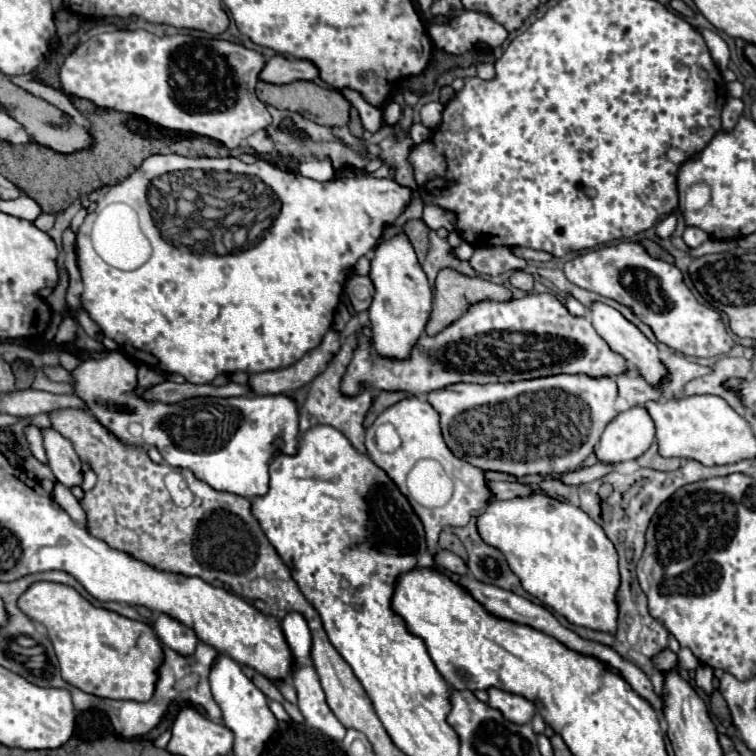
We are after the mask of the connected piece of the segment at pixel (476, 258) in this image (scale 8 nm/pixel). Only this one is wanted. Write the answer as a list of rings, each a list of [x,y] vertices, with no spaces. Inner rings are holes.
[[[487,245],[483,249],[475,247],[475,253],[469,263],[477,273],[489,275],[489,277],[497,277],[507,271],[523,269],[527,265],[527,261],[521,257],[515,257],[509,247],[493,247],[493,245]]]

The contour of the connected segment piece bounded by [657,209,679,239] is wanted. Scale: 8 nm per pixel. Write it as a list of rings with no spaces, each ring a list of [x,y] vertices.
[[[675,209],[671,215],[667,215],[667,217],[657,225],[657,235],[659,235],[661,239],[667,239],[667,237],[673,233],[673,229],[675,229],[675,225],[677,225],[677,217],[679,217],[679,209]]]

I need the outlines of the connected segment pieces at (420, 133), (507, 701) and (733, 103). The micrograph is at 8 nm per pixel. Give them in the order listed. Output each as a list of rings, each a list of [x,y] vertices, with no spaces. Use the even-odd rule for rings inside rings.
[[[417,123],[417,125],[411,127],[411,139],[413,139],[413,143],[419,145],[419,141],[427,141],[427,137],[431,137],[431,129],[427,129],[425,125]]]
[[[495,687],[487,689],[487,695],[489,695],[487,705],[491,705],[493,709],[499,709],[503,713],[503,717],[507,717],[507,721],[511,721],[515,725],[525,725],[535,715],[535,705],[521,695],[507,693],[507,691],[501,691]]]
[[[727,99],[725,107],[723,107],[723,115],[721,115],[721,129],[733,129],[735,121],[739,121],[739,117],[743,115],[743,101],[741,99]]]

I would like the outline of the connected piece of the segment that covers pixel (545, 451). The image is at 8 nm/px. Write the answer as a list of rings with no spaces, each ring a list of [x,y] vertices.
[[[551,375],[551,377],[539,377],[535,381],[515,381],[511,385],[499,385],[499,383],[491,383],[491,385],[475,385],[475,383],[459,383],[459,385],[449,385],[447,389],[437,389],[431,391],[427,395],[427,401],[433,405],[433,409],[441,415],[441,431],[445,437],[447,447],[453,451],[455,457],[483,469],[483,471],[499,471],[499,473],[507,473],[513,475],[517,479],[523,479],[527,475],[549,475],[549,473],[565,473],[571,471],[575,467],[579,467],[589,453],[595,449],[595,445],[601,439],[603,429],[607,427],[607,423],[617,415],[615,409],[615,399],[617,399],[617,383],[615,377],[583,377],[583,375]]]

